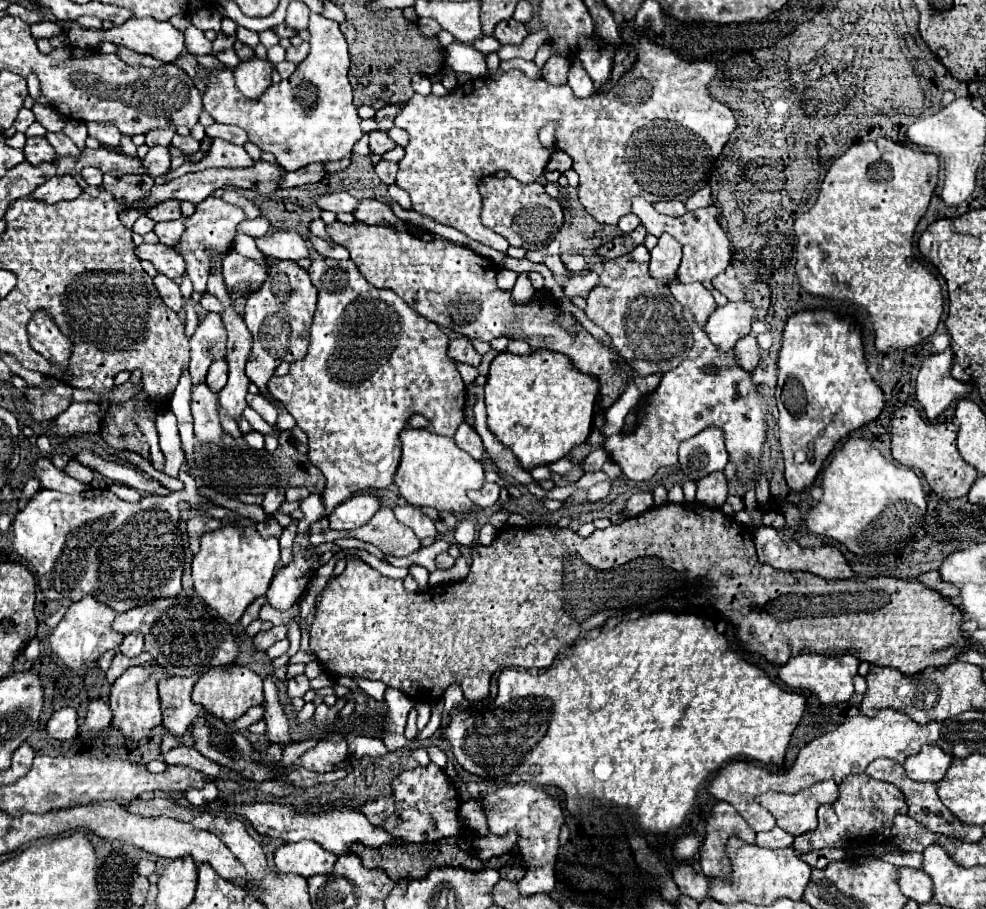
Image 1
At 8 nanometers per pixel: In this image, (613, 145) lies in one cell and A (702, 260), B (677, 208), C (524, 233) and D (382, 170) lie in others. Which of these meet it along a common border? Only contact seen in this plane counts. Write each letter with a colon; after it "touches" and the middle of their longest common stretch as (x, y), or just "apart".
A: touches (641, 197)
B: touches (670, 199)
C: touches (481, 212)
D: touches (396, 173)

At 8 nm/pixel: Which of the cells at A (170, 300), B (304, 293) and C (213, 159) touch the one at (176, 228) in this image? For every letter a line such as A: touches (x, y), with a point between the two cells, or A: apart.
A: apart
B: apart
C: apart

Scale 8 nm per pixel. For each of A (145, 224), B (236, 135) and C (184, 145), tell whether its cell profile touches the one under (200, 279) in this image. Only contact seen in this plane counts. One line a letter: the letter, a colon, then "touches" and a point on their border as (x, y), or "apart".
A: apart
B: apart
C: apart

